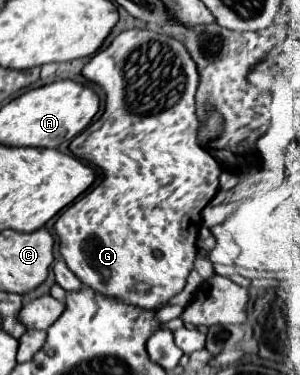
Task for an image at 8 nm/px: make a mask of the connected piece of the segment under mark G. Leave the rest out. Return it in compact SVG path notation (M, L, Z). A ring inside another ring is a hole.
M127 29L123 33L119 33L109 47L101 49L99 53L95 53L83 67L83 77L91 83L97 83L107 99L105 99L105 113L93 121L85 131L81 131L69 145L71 153L77 159L89 159L89 163L93 167L99 169L99 173L103 175L99 185L91 189L91 193L81 195L69 209L63 209L63 213L59 215L57 223L55 223L55 233L61 239L61 255L67 261L67 267L71 267L71 271L75 271L75 275L89 285L91 289L103 293L103 295L111 295L111 297L119 297L121 301L127 301L131 305L139 305L145 309L155 309L159 305L165 305L171 297L175 297L177 293L183 291L189 271L193 269L193 261L197 255L197 231L201 227L201 211L203 207L215 197L215 193L219 191L219 165L215 163L215 159L207 153L207 149L201 149L201 145L197 143L197 115L195 115L195 93L199 87L199 69L197 63L191 59L187 47L175 39L173 35L165 35L165 33L155 33L155 31L147 31L147 29Z

